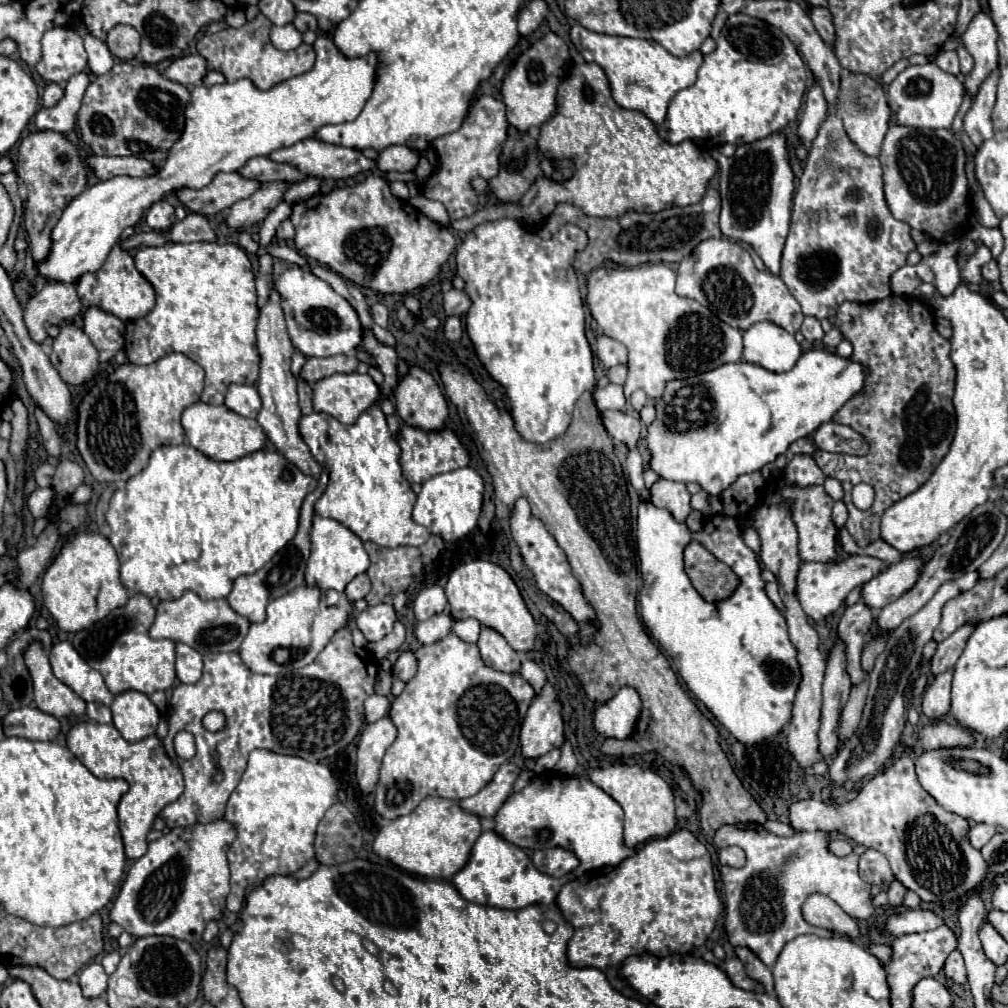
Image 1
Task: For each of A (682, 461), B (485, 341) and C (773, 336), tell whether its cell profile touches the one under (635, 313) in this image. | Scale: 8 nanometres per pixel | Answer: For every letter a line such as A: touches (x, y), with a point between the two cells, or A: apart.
A: touches (699, 373)
B: touches (585, 307)
C: touches (742, 345)

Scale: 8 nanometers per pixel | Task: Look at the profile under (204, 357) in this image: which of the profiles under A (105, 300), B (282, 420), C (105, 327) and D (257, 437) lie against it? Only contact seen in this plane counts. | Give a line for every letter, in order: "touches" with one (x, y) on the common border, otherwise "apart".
A: touches (151, 286)
B: touches (257, 347)
C: touches (123, 335)
D: touches (210, 404)

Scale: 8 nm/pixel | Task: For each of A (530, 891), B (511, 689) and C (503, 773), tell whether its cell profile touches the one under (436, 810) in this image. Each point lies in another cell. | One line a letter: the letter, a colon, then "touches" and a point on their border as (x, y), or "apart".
A: touches (468, 858)
B: touches (419, 803)
C: touches (466, 810)

